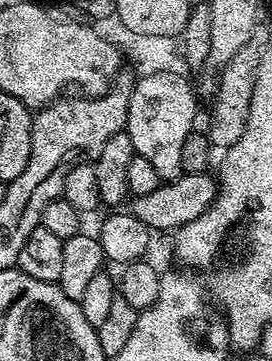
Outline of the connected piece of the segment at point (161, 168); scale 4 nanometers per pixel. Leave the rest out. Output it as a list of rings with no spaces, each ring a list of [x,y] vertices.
[[[173,72],[142,75],[132,85],[129,96],[125,133],[129,140],[133,140],[136,154],[145,156],[145,160],[153,164],[153,169],[163,182],[172,182],[183,177],[181,147],[185,144],[185,136],[189,136],[196,129],[195,90],[188,78]]]

